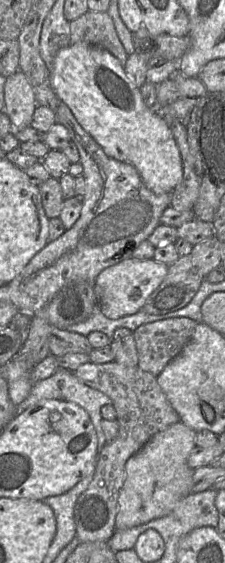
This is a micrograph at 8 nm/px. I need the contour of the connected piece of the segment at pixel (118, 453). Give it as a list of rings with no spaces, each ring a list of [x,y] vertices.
[[[88,362],[73,371],[87,386],[106,394],[116,410],[119,432],[112,442],[103,447],[93,480],[78,498],[74,508],[76,537],[80,543],[107,542],[116,530],[118,496],[125,480],[127,460],[158,432],[180,422],[180,416],[168,401],[157,382],[157,377],[137,367],[116,362],[96,364]]]

